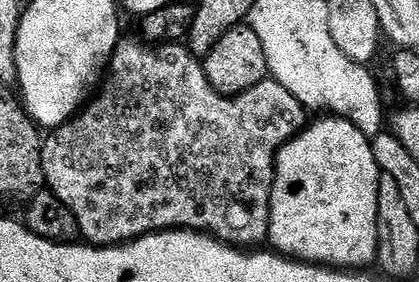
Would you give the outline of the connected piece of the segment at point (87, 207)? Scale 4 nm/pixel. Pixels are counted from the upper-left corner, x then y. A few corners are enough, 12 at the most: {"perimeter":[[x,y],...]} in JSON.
{"perimeter":[[121,39],[42,170],[108,248],[268,239],[310,123],[221,96],[183,43]]}

